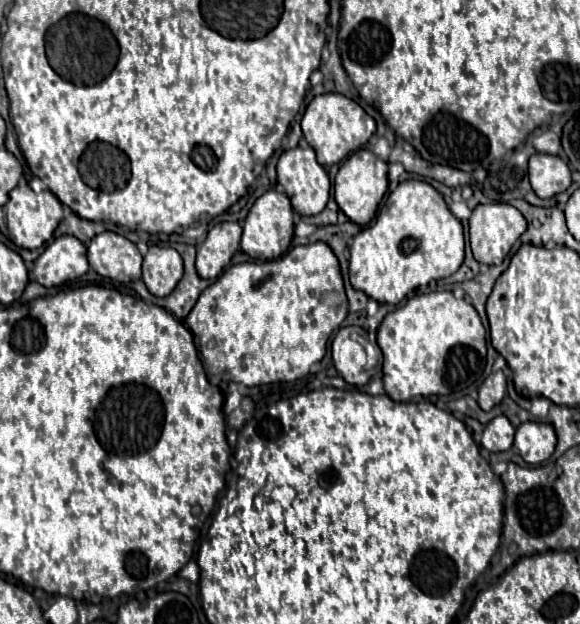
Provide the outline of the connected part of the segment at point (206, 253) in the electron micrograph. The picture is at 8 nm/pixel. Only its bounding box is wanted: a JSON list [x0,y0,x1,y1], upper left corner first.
[196,222,242,280]

